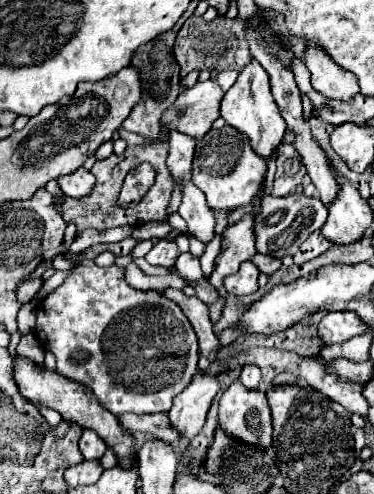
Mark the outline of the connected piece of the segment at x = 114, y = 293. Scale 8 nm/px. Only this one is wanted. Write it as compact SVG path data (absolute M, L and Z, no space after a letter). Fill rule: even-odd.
M83 260L75 272L37 306L35 314L35 334L45 348L57 356L59 374L91 388L99 404L113 414L169 412L173 398L183 392L197 372L197 336L181 308L157 290L131 288L125 280L125 270L117 264L97 266L93 260ZM75 350L87 352L87 358L75 362Z

